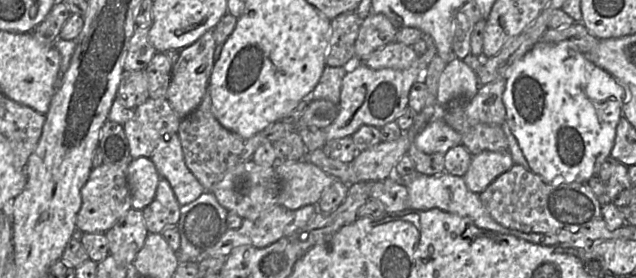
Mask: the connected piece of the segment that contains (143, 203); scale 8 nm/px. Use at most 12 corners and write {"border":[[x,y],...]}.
{"border":[[150,158],[129,163],[131,206],[153,201],[161,176]]}

